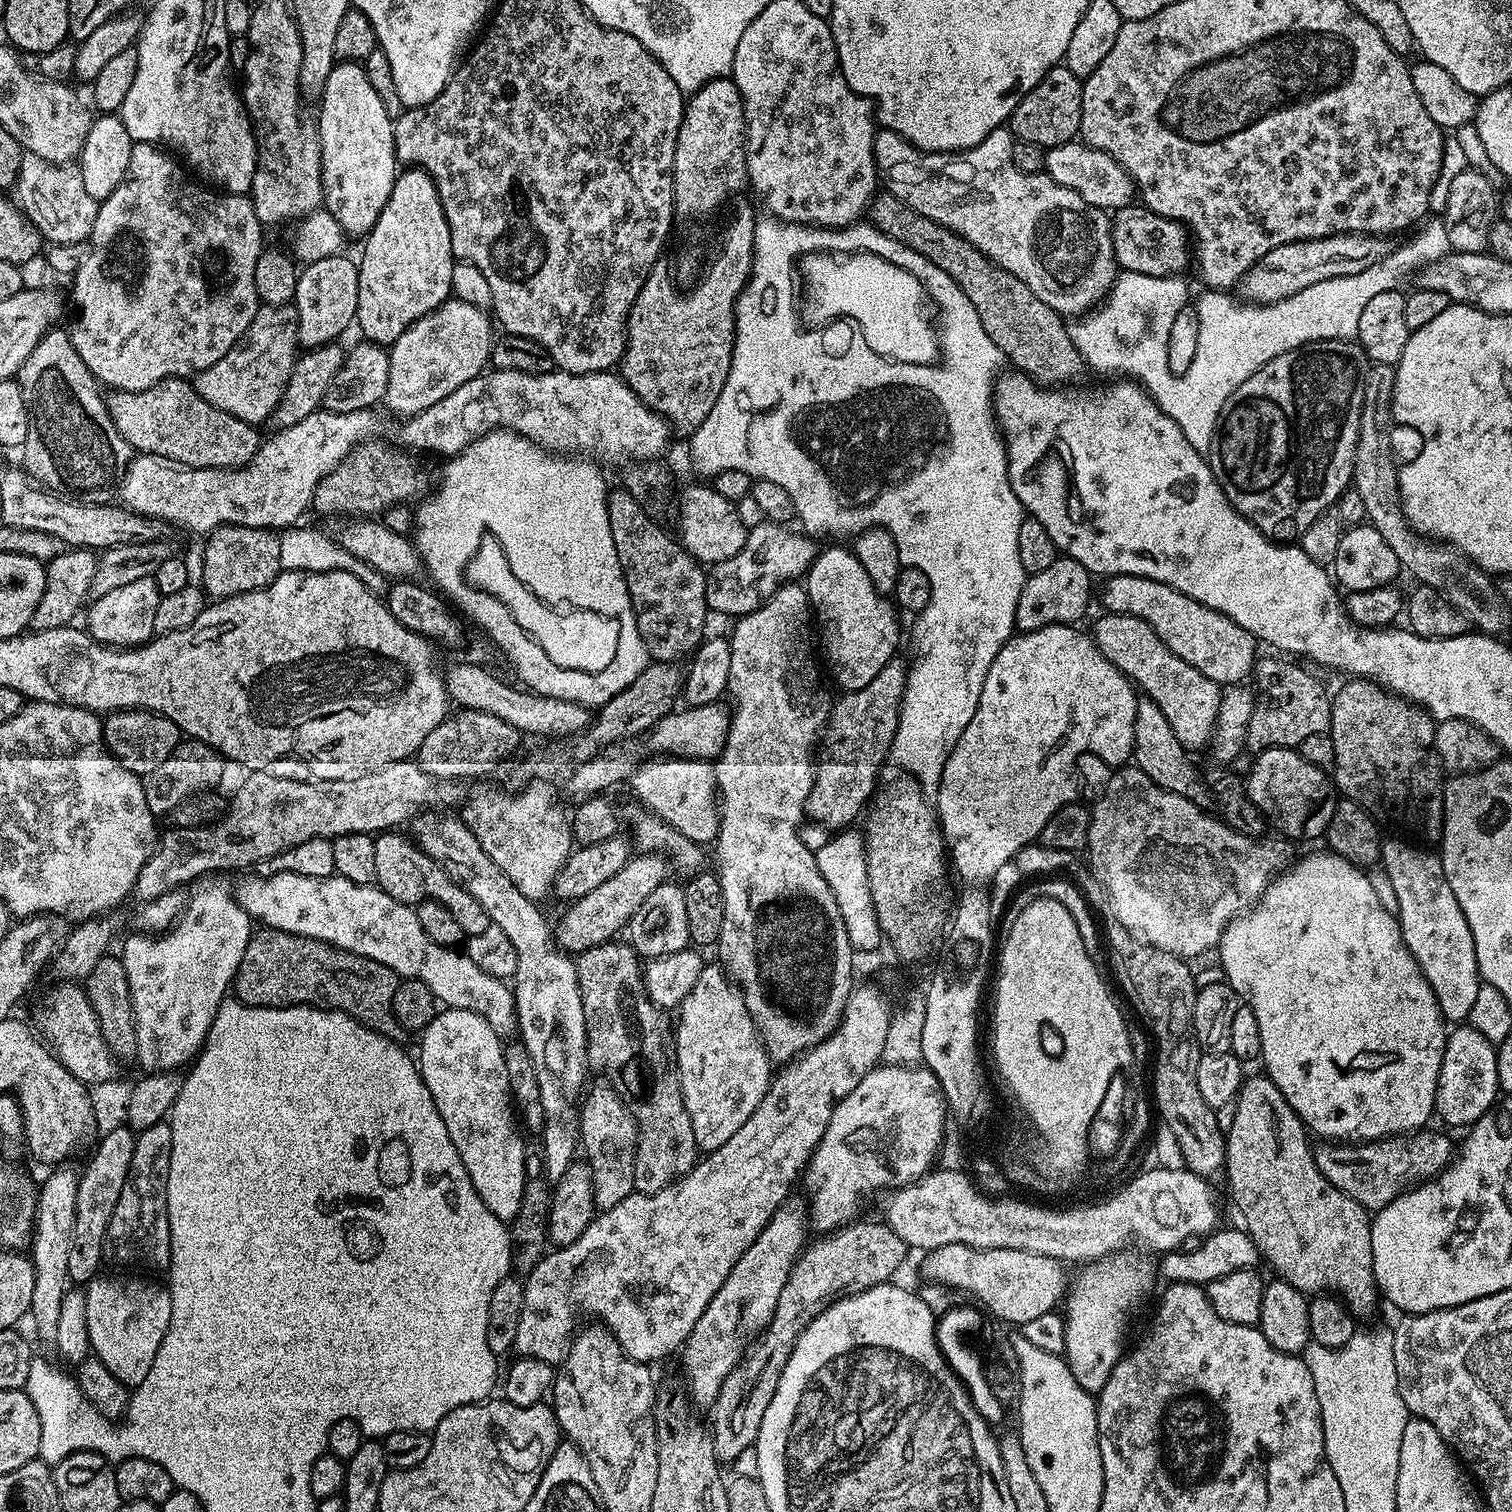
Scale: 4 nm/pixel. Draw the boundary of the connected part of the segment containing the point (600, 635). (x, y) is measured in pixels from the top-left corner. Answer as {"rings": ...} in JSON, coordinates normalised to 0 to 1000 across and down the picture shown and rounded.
{"rings":[[[320,357],[320,362],[315,365],[315,370],[312,370],[310,381],[321,393],[327,393],[332,401],[340,406],[340,411],[358,427],[364,438],[374,443],[382,443],[383,444],[397,444],[403,440],[406,433],[409,430],[409,422],[407,421],[407,413],[402,413],[402,410],[397,410],[397,407],[365,407],[362,402],[357,402],[341,384],[339,384],[339,378],[336,378],[336,373],[333,373],[333,368],[331,368],[331,362],[325,360],[325,357]]]}

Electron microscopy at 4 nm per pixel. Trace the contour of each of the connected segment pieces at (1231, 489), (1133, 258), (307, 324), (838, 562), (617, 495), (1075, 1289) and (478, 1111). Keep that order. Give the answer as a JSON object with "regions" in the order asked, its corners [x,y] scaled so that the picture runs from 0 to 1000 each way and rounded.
{"regions":[[[[896,224],[870,225],[868,228],[863,228],[862,229],[856,232],[845,234],[845,237],[837,239],[837,242],[835,242],[835,245],[827,247],[827,250],[824,250],[821,253],[821,255],[819,255],[819,258],[816,258],[816,261],[810,268],[806,283],[802,291],[802,297],[798,302],[798,306],[802,310],[806,321],[808,321],[808,324],[812,331],[816,335],[816,337],[819,337],[819,340],[824,342],[839,357],[842,358],[856,358],[864,351],[864,348],[866,348],[866,345],[869,345],[869,343],[872,343],[872,340],[882,335],[886,330],[886,327],[893,323],[905,243],[905,235],[903,234],[901,229]]],[[[747,136],[737,138],[735,147],[737,168],[743,179],[759,183],[779,183],[785,175],[786,177],[787,153],[780,146],[763,142],[756,136]]],[[[229,169],[219,169],[208,172],[198,179],[195,190],[194,202],[197,208],[196,227],[202,231],[212,230],[223,226],[230,216],[233,215],[237,200],[237,175]]],[[[560,362],[544,363],[533,379],[533,388],[544,438],[546,442],[548,438],[556,456],[570,456],[593,433],[595,410],[591,397],[579,390],[577,381]]],[[[403,325],[403,353],[406,353],[406,364],[409,364],[425,427],[432,437],[450,438],[463,427],[466,407],[470,405],[466,397],[467,378],[446,354],[441,354],[426,338],[427,334],[415,325]]],[[[741,827],[736,828],[735,831],[729,833],[723,833],[718,835],[717,839],[712,845],[708,845],[708,854],[705,857],[706,866],[703,866],[702,870],[705,877],[705,890],[703,897],[706,900],[708,906],[716,917],[716,919],[723,922],[727,922],[729,917],[731,915],[731,911],[734,910],[737,903],[740,901],[741,897],[744,896],[743,886],[746,884],[746,875],[749,873],[749,870],[754,865],[754,862],[762,854],[762,849],[766,847],[766,841],[759,833],[756,833],[753,831],[753,827]]],[[[294,667],[280,679],[277,688],[278,714],[284,721],[290,737],[292,737],[298,755],[300,755],[303,766],[307,767],[308,776],[311,776],[316,792],[321,795],[324,803],[338,808],[343,803],[343,798],[345,798],[348,754],[341,747],[342,736],[341,738],[339,736],[339,714],[331,691],[332,686],[321,673],[313,672],[311,668]]]]}

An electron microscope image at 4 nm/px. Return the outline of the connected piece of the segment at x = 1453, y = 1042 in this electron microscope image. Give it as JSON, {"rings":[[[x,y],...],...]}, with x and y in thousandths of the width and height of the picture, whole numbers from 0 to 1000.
{"rings":[[[972,679],[961,680],[963,681],[958,683],[958,688],[954,697],[948,735],[950,739],[953,738],[959,745],[968,747],[976,743],[978,739],[987,735],[990,729],[992,722],[991,700],[989,699],[989,691],[980,687],[978,681]]]}

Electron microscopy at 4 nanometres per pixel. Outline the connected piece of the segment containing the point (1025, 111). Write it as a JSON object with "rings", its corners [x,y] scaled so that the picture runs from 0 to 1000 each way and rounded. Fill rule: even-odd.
{"rings":[[[699,44],[695,45],[673,67],[673,70],[669,74],[668,87],[672,93],[684,94],[691,99],[700,95],[708,95],[712,92],[716,81],[716,60],[717,59],[715,51],[712,50],[707,45]]]}

